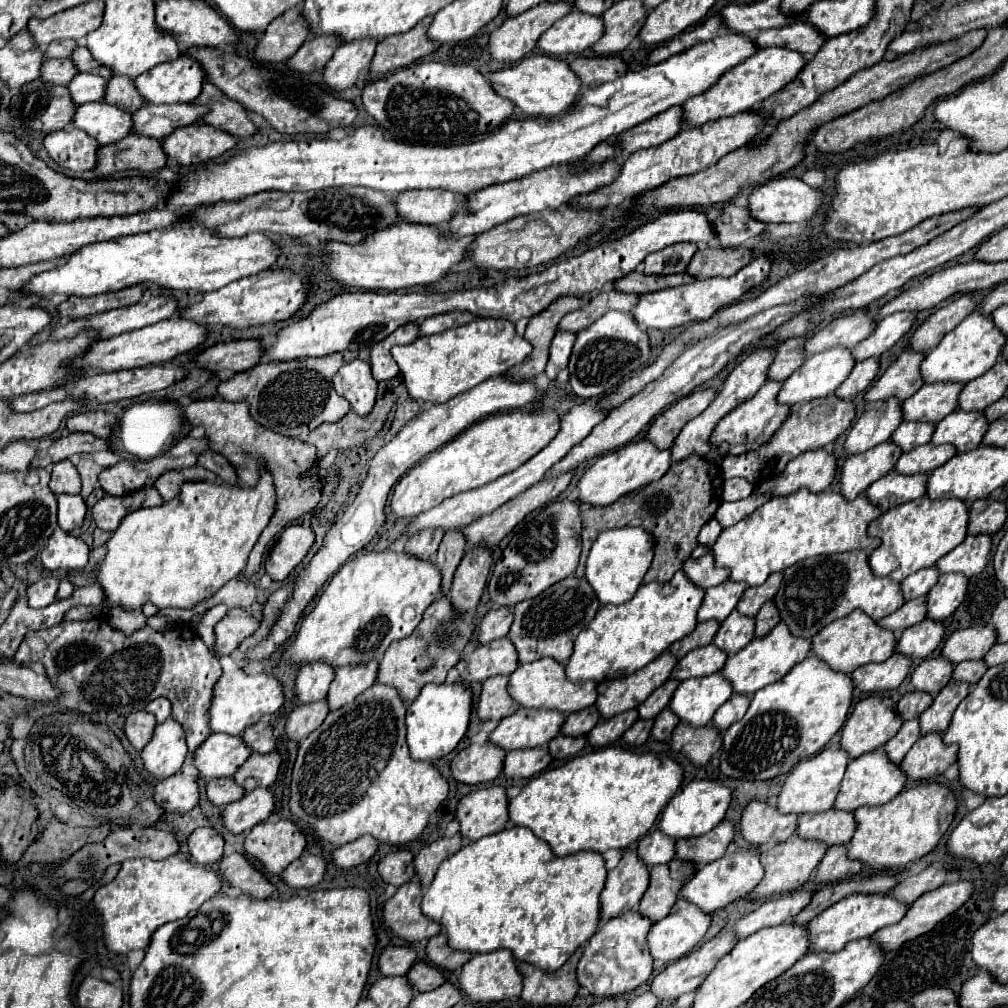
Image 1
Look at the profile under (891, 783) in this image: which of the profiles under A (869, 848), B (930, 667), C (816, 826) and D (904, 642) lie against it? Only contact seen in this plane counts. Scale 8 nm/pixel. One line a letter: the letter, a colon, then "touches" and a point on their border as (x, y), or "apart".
A: touches (883, 803)
B: apart
C: touches (843, 810)
D: apart

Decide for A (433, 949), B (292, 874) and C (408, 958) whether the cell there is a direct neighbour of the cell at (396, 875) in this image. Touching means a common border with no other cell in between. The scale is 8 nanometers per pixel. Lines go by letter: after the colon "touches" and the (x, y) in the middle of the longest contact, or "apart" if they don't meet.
A: apart
B: apart
C: apart

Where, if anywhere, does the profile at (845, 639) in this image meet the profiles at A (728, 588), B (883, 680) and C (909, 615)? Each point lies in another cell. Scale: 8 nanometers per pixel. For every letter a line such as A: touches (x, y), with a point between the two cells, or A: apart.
A: apart
B: touches (874, 662)
C: touches (887, 628)

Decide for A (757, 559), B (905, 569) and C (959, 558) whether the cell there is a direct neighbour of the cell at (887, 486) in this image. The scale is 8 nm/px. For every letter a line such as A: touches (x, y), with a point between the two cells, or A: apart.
A: touches (872, 502)
B: touches (904, 502)
C: apart

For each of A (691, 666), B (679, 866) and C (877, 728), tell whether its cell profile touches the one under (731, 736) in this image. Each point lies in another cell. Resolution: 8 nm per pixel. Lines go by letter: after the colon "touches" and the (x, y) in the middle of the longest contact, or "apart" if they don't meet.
A: apart
B: apart
C: touches (846, 719)

